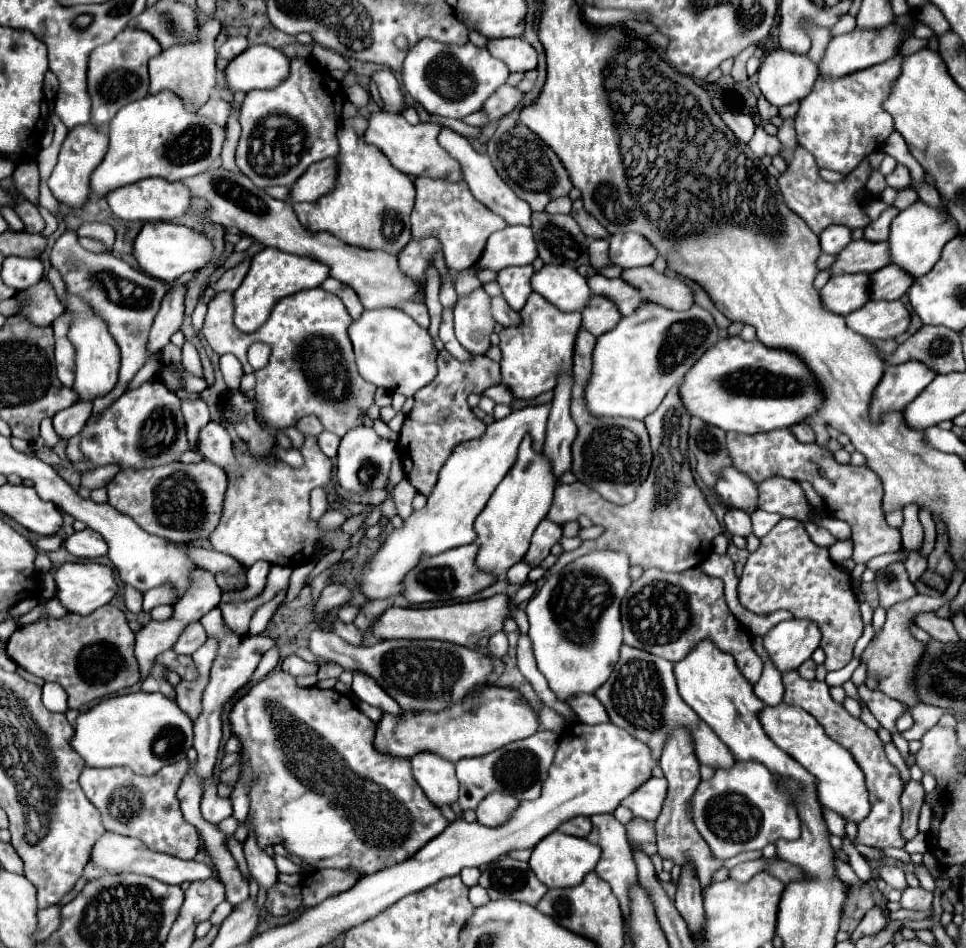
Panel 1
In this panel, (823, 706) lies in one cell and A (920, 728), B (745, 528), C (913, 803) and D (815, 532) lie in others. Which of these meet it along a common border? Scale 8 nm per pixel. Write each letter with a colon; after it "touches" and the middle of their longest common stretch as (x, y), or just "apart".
A: apart
B: apart
C: touches (902, 814)
D: apart

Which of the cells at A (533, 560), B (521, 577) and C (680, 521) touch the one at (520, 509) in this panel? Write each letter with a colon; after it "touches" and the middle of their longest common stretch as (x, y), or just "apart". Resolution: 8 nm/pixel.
A: touches (531, 537)
B: touches (511, 566)
C: touches (552, 500)

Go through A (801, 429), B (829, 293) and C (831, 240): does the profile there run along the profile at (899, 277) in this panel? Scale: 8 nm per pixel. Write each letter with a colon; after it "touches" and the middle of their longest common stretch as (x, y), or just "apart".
A: apart
B: touches (868, 286)
C: apart

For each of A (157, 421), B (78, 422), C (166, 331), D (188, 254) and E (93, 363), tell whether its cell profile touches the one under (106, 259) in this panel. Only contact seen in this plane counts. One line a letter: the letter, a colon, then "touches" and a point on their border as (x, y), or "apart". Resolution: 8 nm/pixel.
A: touches (109, 405)
B: touches (91, 409)
C: touches (153, 323)
D: touches (148, 274)
E: touches (109, 332)

